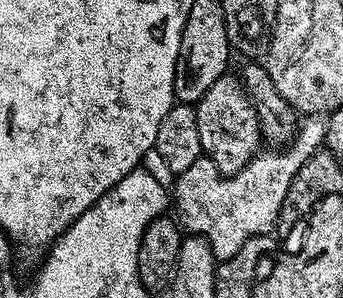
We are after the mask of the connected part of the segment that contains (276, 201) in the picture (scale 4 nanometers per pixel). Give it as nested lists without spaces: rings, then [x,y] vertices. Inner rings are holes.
[[[316,115],[305,117],[308,118],[299,122],[295,137],[286,147],[257,153],[242,171],[222,174],[211,159],[202,155],[175,178],[175,216],[189,234],[204,237],[206,243],[210,243],[217,262],[230,259],[230,255],[241,250],[242,243],[250,238],[262,237],[275,230],[282,199],[286,199],[286,190],[294,183],[294,175],[298,175],[298,167],[302,167],[310,155],[321,152],[324,145],[325,122],[321,118],[319,121]]]

